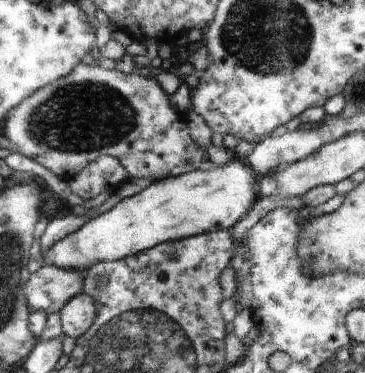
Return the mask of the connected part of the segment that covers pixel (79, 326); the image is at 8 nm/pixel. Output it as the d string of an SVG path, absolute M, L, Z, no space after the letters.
M84 292L73 296L59 312L64 335L77 339L92 326L96 316L96 305Z

